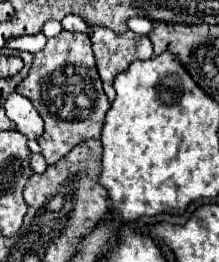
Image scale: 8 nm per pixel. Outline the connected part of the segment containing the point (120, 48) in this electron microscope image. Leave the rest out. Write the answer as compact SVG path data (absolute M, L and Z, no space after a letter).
M101 26L93 28L91 44L97 56L97 68L103 80L103 90L109 102L115 98L115 90L113 90L115 76L127 70L127 66L135 60L153 58L151 40L131 30L127 30L123 36L117 36L109 28L101 28Z

